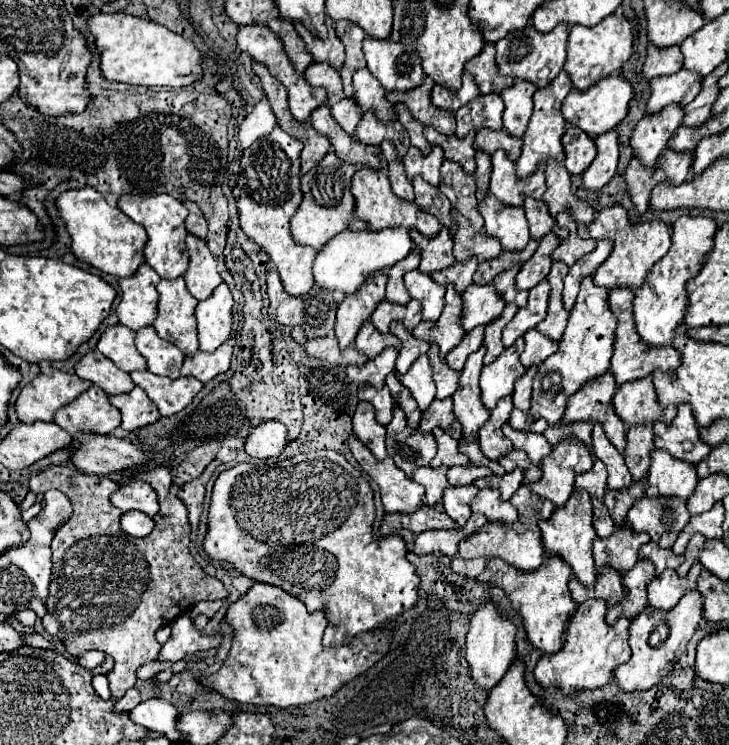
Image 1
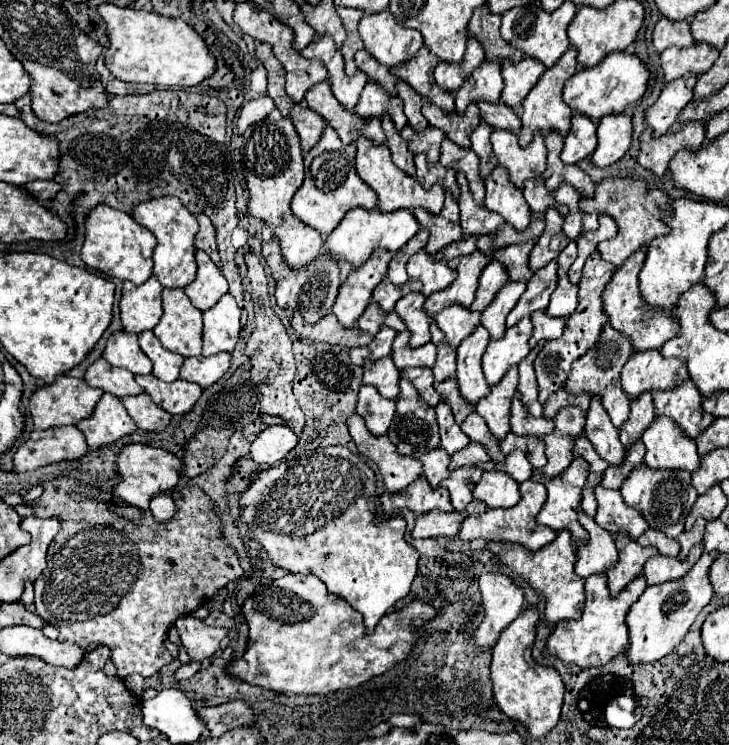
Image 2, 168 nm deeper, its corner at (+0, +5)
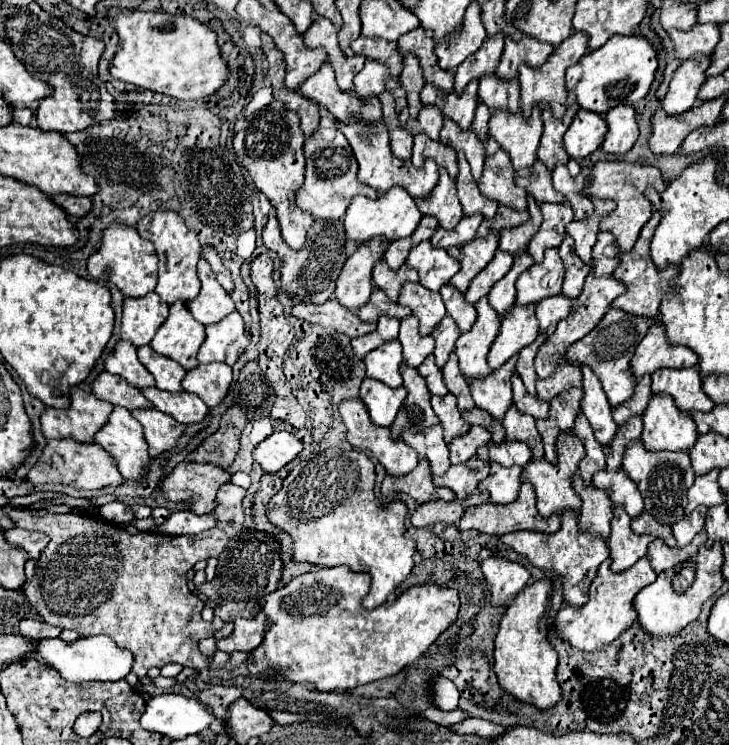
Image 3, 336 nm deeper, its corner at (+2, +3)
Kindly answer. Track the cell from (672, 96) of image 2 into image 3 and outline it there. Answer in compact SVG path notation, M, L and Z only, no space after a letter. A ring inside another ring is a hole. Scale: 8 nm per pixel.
M693 56L675 70L667 96L661 102L661 108L667 112L667 116L683 114L685 110L695 106L697 92L705 82L707 68L709 68L707 56Z

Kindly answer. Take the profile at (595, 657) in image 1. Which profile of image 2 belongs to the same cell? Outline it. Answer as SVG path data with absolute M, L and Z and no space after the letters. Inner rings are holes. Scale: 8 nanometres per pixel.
M595 574L595 576L587 578L587 582L585 582L587 602L585 602L581 618L557 622L547 640L545 654L555 654L559 660L563 660L567 664L577 664L581 668L607 664L611 658L615 658L617 654L621 654L627 648L629 632L627 632L625 616L627 616L631 604L643 594L645 588L647 588L647 582L645 582L645 576L641 574L631 584L627 584L627 588L623 588L623 592L619 592L615 598L611 598L605 574L603 576Z

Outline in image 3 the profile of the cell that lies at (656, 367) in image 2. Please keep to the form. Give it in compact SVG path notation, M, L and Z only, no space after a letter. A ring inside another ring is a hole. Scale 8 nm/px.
M651 326L639 342L631 360L631 374L635 380L653 374L661 368L691 368L697 364L697 354L685 346L671 346L665 338L663 326Z

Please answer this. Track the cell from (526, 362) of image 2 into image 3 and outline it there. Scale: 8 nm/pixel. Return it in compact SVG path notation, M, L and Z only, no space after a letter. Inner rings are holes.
M545 332L539 334L539 336L537 336L537 342L529 344L529 346L523 348L521 354L519 354L517 374L521 376L521 380L523 380L525 388L527 388L527 392L531 392L531 394L535 394L535 382L537 382L537 374L535 374L535 368L533 368L533 358L535 358L539 346L545 342L545 338L547 338Z

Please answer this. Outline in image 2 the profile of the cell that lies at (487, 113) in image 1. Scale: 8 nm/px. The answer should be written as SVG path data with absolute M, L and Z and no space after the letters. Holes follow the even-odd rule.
M483 60L475 72L461 84L461 88L455 94L455 106L457 112L463 114L471 102L499 102L503 90L503 78L501 78L501 62L495 60Z

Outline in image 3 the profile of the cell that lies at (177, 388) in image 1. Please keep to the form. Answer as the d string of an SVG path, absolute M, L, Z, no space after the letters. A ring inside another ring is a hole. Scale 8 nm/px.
M141 388L141 392L147 400L153 402L153 406L157 410L173 416L181 424L199 422L209 412L205 402L201 402L197 398L197 394L189 394L185 390L177 392L177 394L169 394L169 392L163 392L163 390L157 390L157 388Z

